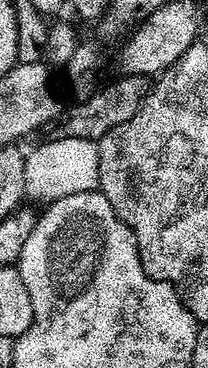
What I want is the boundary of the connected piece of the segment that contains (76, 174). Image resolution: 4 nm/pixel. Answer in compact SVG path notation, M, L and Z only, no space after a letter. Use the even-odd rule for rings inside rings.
M56 136L27 153L24 162L24 191L27 199L51 202L70 194L86 194L99 189L97 141Z

